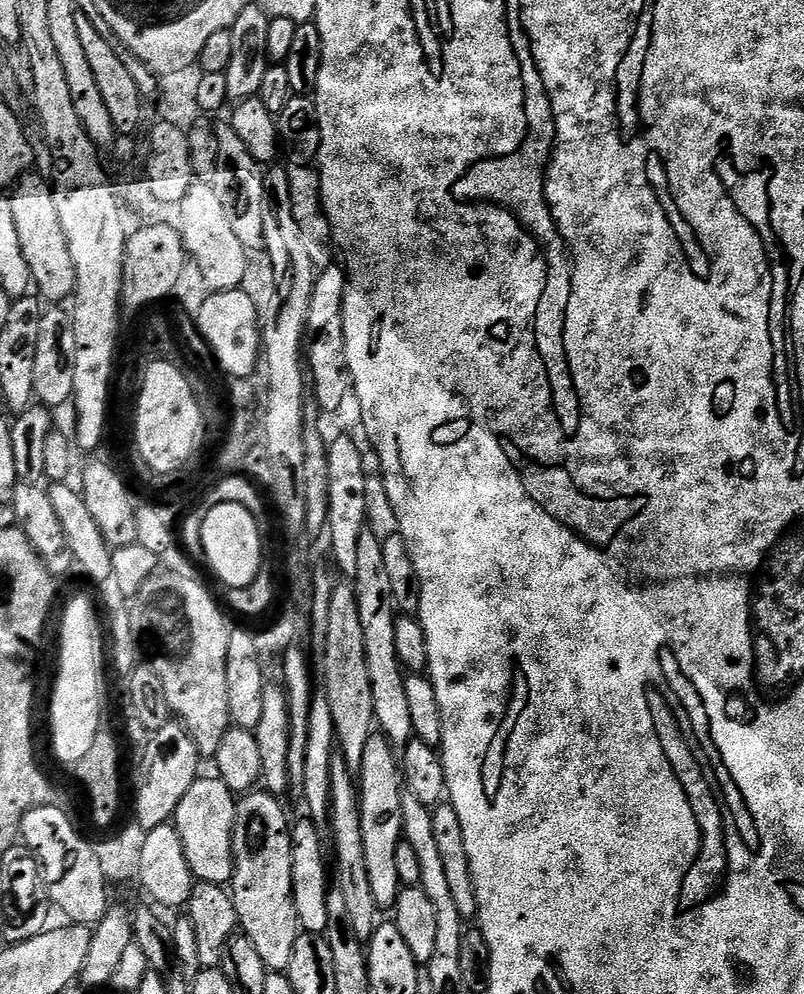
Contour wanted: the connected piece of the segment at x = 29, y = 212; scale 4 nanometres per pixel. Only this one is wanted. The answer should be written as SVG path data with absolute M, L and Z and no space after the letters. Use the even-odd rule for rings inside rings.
M29 171L16 181L10 199L14 226L18 229L18 246L22 246L22 258L26 258L26 266L30 266L35 291L45 301L64 302L67 296L69 299L76 291L76 271L74 258L70 258L70 242L66 242L66 230L62 230L58 202L54 202L51 183L37 171Z

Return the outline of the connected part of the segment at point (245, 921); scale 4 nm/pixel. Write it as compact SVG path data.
M253 790L239 797L236 805L236 821L232 831L232 852L236 856L236 869L232 871L230 891L239 931L248 936L250 942L254 942L254 947L257 948L258 955L269 972L287 973L290 958L294 955L294 942L298 942L302 929L298 922L298 910L294 910L292 897L290 819L288 820L280 804L283 803L277 797L263 790Z

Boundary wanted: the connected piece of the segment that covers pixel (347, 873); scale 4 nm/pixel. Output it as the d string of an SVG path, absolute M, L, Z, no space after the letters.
M340 754L333 756L330 766L330 794L332 795L328 814L330 848L331 851L332 848L336 851L334 884L342 890L342 898L346 898L346 910L350 914L354 931L360 940L367 942L376 929L378 909L370 886L370 873L366 870L366 845L362 843L362 810L358 780Z

